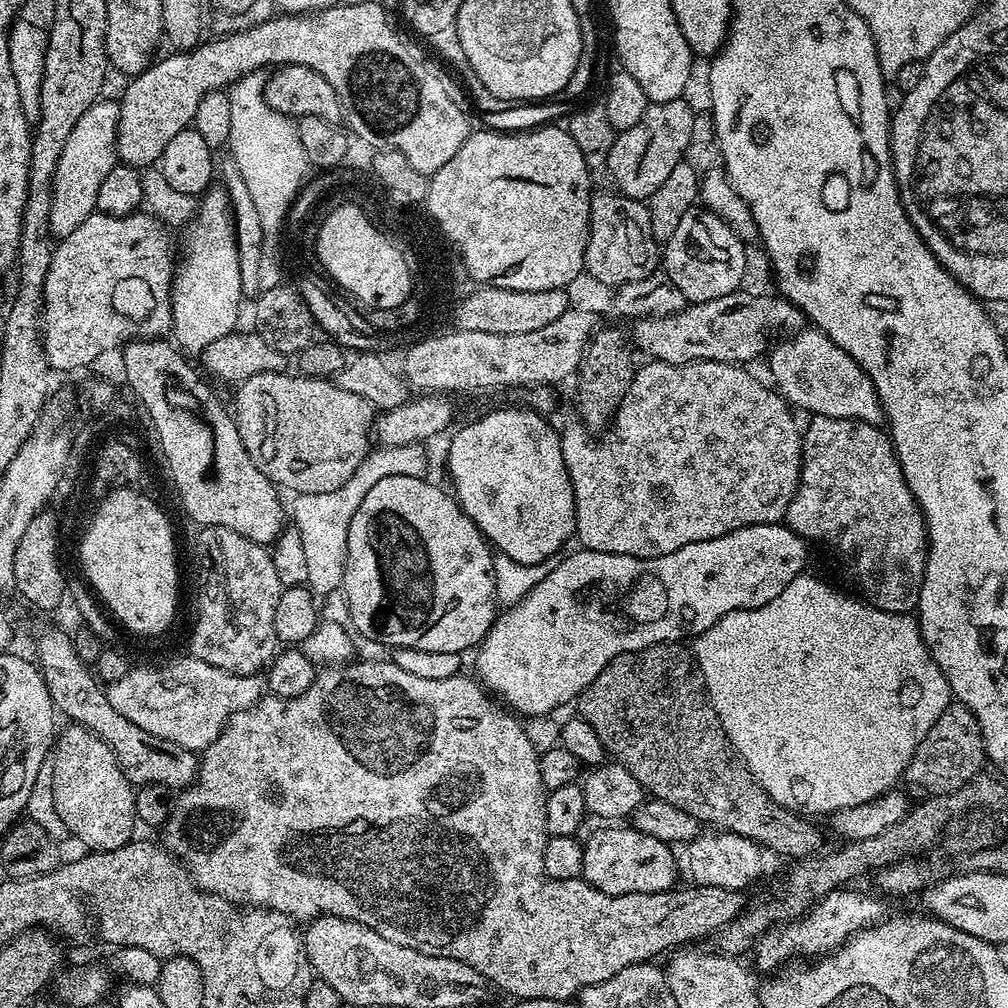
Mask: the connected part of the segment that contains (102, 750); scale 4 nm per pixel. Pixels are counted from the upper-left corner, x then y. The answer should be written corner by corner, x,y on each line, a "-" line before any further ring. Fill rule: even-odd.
80,724
61,727
50,752
54,778
54,806
65,831
89,851
120,849
135,835
136,793
134,785
122,774
110,746

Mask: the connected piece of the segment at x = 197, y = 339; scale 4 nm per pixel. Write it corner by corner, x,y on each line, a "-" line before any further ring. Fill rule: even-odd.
216,187
203,193
194,217
185,227
182,260
172,279
171,335
176,346
190,356
201,355
208,344
237,329
244,297
234,208
226,188

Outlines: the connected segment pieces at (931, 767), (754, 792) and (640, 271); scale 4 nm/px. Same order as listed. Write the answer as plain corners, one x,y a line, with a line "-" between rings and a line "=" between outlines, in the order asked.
952,702
946,710
942,710
938,722
930,726
930,734
922,738
918,750
914,750
903,779
909,780
914,787
921,788
928,796
945,796
981,775
985,771
984,764
986,765
984,739
978,718
974,718
965,704
=
680,642
655,644
611,660
575,701
574,708
580,711
577,712
579,719
594,726
594,734
602,738
605,753
623,771
638,778
649,797
670,802
670,806
678,806
678,810
686,810
686,814
699,820
701,825
715,826
742,838
750,838
769,853
777,852
791,858
817,855
825,847
823,834
810,821
804,820
808,818
802,818
801,813
774,802
774,798
770,798
756,781
744,759
736,753
708,698
704,675
696,665
693,649
684,647
688,646
=
600,190
590,202
588,241
584,251
586,272
609,285
613,290
626,282
638,282
638,278
653,275
648,265
654,241
650,230
650,214
647,203
631,200
612,190

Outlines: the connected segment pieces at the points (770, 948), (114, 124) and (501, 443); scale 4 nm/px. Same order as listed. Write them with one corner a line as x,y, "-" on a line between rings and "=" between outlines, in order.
848,891
831,892
830,895
813,904
803,916
793,918
787,921
783,927
777,926
759,937
754,949
754,957
756,956
757,966
762,971
768,972
764,974
772,974
783,969
791,961
788,960
791,956
816,958
821,954
831,953
841,947
849,936
861,932
863,928
871,928
885,915
882,901
875,900
874,897
867,896
864,892
=
101,98
74,122
74,130
70,130
70,138
66,138
66,146
62,150
62,158
58,158
58,166
52,179
52,201
50,202
50,222
48,228
53,237
63,238
74,234
82,222
96,211
98,202
98,186
102,186
106,174
118,163
116,155
116,139
118,138
118,118
120,106
115,99
=
531,407
525,408
496,408
493,412
485,414
481,420
472,420
465,428
460,428
456,432
456,437
452,440
452,445
448,448
448,472
452,475
454,495
460,508
478,526
478,530
484,535
484,539
499,555
508,556
519,564
542,564
545,563
564,543
574,536
576,527
576,507
574,506
574,490
570,482
570,474
566,470
566,462
562,458
562,446
560,445
560,433
554,427
547,424
545,417

